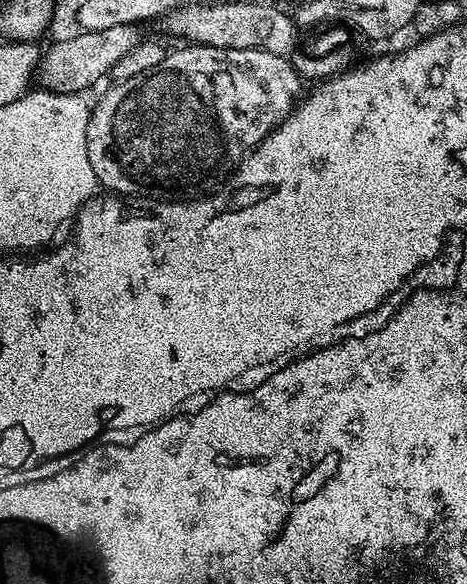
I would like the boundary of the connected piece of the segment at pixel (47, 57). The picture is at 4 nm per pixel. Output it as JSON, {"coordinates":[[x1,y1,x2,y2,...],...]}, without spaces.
{"coordinates":[[139,25,110,27,107,31,77,32,77,37,56,41,49,49,43,50,38,66,38,81,50,93,78,93,99,83,111,74,114,63,123,59,142,40]]}

